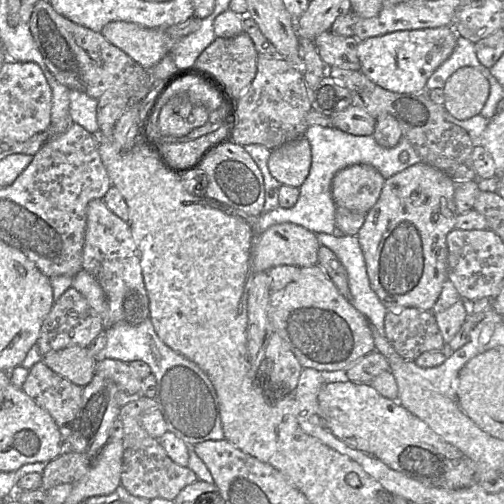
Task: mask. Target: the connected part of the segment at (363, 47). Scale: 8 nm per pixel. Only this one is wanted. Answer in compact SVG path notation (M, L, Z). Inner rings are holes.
M451 25L438 28L402 30L359 41L360 71L380 87L401 94L426 90L432 73L452 54L458 35Z

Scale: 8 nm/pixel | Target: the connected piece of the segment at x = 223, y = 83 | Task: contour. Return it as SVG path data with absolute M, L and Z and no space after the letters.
M246 33L232 38L216 37L199 55L195 65L210 75L233 99L238 99L252 83L257 72L258 53L252 39Z

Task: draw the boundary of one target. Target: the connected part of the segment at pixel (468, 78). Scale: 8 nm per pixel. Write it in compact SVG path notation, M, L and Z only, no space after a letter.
M465 66L447 79L443 91L445 110L465 120L480 114L489 96L490 83L480 71Z

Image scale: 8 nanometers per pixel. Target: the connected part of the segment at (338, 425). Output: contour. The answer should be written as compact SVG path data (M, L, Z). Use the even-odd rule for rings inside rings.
M326 381L318 393L321 417L340 440L425 486L457 490L475 482L474 462L446 442L397 400L381 396L370 383Z

